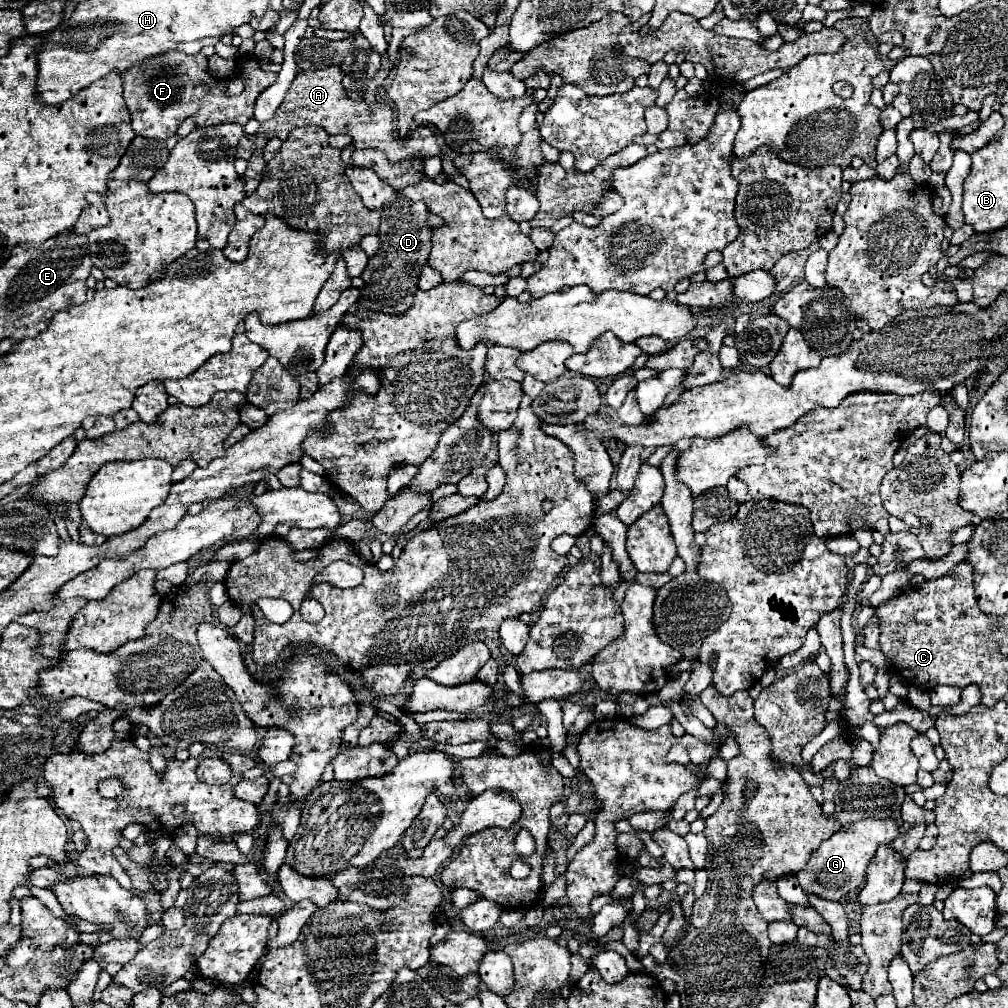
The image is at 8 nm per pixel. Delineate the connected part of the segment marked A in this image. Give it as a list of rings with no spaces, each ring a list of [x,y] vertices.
[[[339,66],[297,72],[291,88],[285,94],[283,104],[277,108],[277,112],[273,114],[271,120],[267,120],[259,126],[261,132],[285,140],[293,128],[317,124],[317,126],[323,126],[329,134],[349,134],[356,149],[374,148],[384,151],[391,162],[405,160],[407,156],[411,156],[415,152],[423,152],[425,158],[443,156],[439,150],[437,138],[429,128],[419,126],[417,130],[411,132],[411,136],[397,138],[393,132],[391,106],[385,100],[377,100],[371,106],[365,100],[351,100],[347,96],[347,90],[343,90],[341,78],[343,78],[343,74],[341,74]]]

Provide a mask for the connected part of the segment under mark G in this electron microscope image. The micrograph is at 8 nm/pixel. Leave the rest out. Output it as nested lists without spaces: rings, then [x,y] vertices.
[[[865,818],[853,822],[849,830],[837,830],[829,840],[811,854],[807,866],[797,872],[797,880],[807,894],[817,894],[821,898],[841,900],[849,892],[855,892],[863,886],[869,860],[873,858],[879,844],[891,844],[899,836],[897,822],[893,818]]]

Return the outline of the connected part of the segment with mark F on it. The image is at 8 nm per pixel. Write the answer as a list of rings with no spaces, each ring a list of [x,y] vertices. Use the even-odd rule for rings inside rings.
[[[167,52],[163,56],[155,56],[147,66],[131,68],[123,74],[123,98],[131,110],[131,126],[137,136],[167,140],[173,136],[187,116],[195,116],[199,120],[197,126],[217,126],[225,122],[235,122],[245,126],[253,118],[253,106],[257,96],[269,88],[277,80],[277,72],[261,70],[261,62],[257,56],[243,56],[235,62],[233,72],[227,78],[215,78],[209,74],[207,58],[203,54],[183,54],[183,52]],[[235,76],[245,76],[245,88],[239,96],[229,96],[227,86]]]

